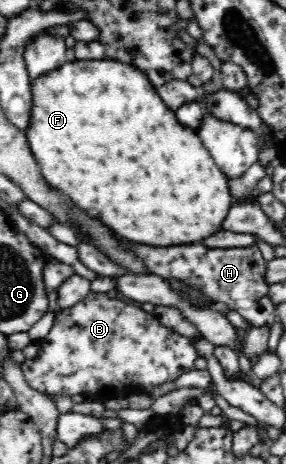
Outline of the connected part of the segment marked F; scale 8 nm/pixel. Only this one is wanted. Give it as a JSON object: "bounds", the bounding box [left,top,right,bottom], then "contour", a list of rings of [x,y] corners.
{"bounds":[25,57,233,247],"contour":[[[106,57],[76,59],[33,80],[32,112],[25,135],[50,186],[129,241],[161,247],[197,244],[223,230],[223,219],[233,205],[228,176],[214,163],[196,130],[177,120],[147,74],[135,66]]]}

